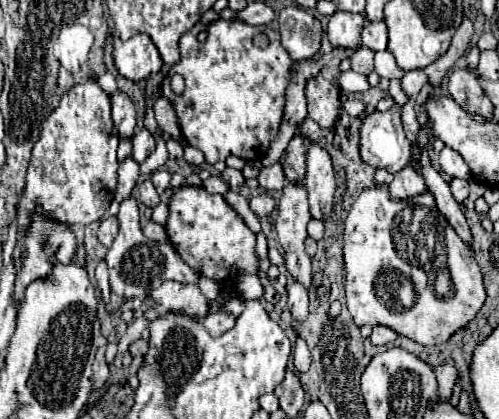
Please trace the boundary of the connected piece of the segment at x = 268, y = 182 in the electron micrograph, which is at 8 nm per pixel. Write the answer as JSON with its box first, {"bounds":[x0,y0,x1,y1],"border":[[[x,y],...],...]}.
{"bounds":[257,162,287,192],"border":[[[279,162],[273,164],[273,166],[261,168],[257,180],[259,180],[259,186],[263,186],[263,188],[269,190],[269,192],[271,192],[271,190],[283,190],[283,186],[285,186],[285,182],[287,182],[287,178],[285,178],[283,168],[281,168]]]}

